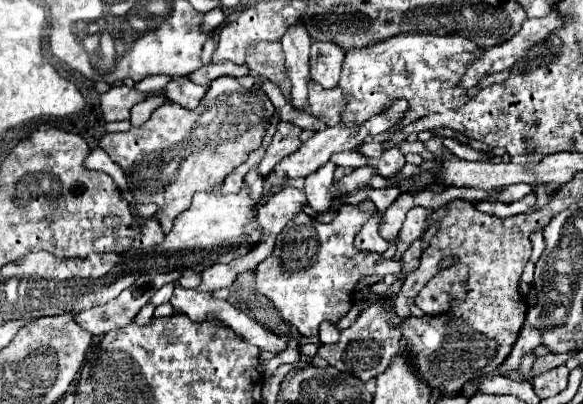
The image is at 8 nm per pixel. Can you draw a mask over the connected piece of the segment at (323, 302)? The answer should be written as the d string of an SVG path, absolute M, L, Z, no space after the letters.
M364 199L356 205L342 205L330 223L318 223L306 213L298 213L278 233L270 257L256 267L256 289L266 295L282 319L294 325L304 337L318 335L320 323L336 323L352 307L356 283L366 275L396 275L402 271L402 259L384 257L382 253L358 251L354 237L372 215L374 203Z

